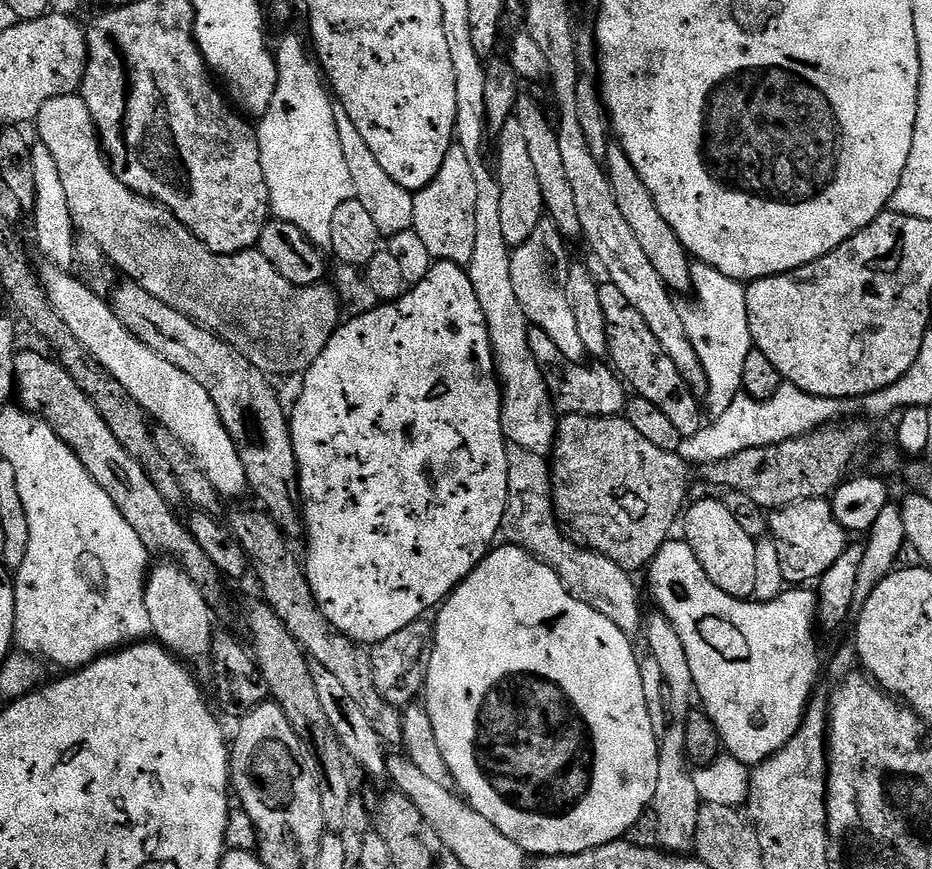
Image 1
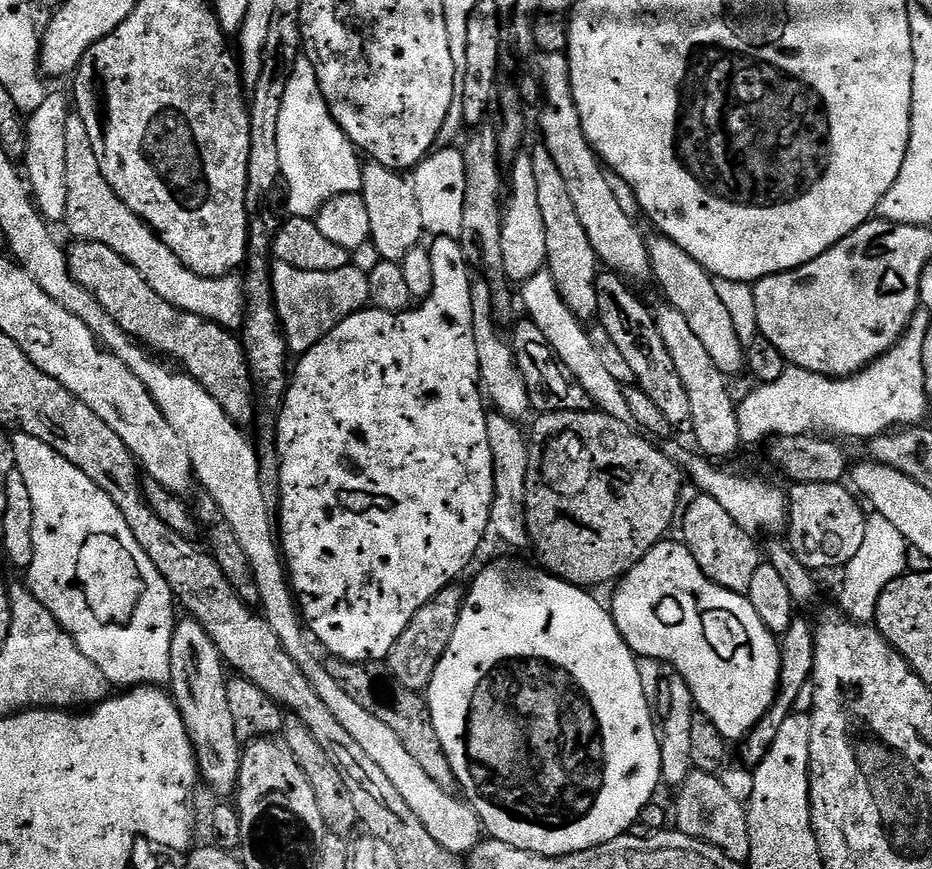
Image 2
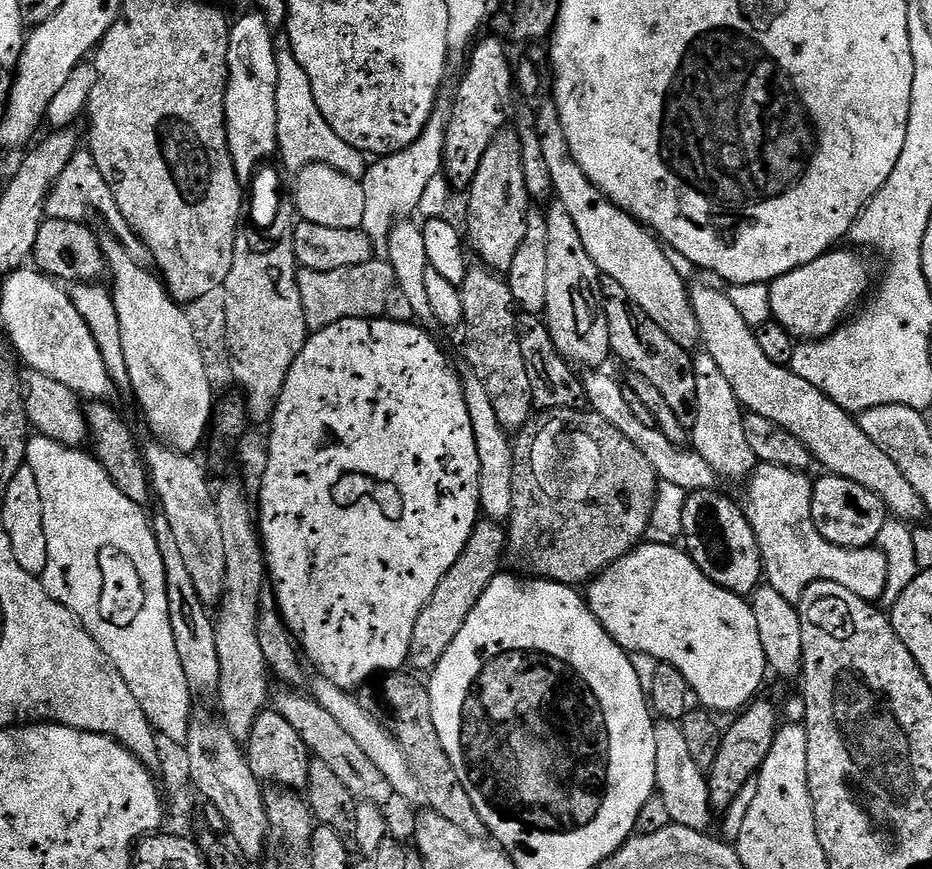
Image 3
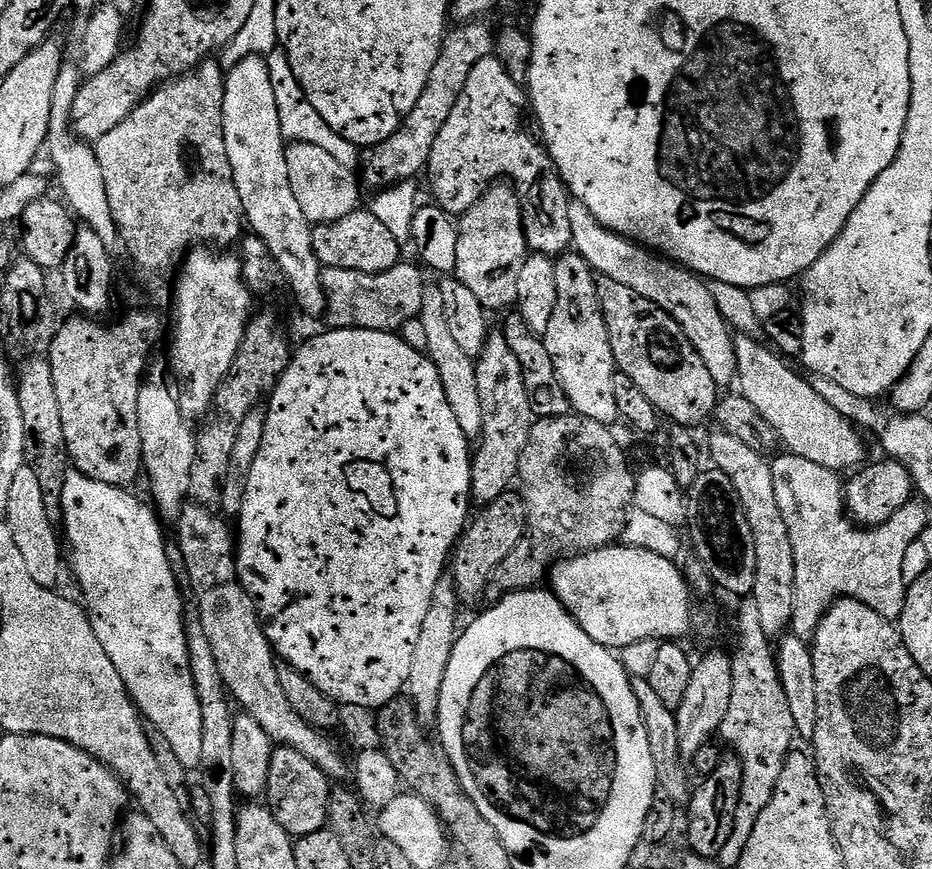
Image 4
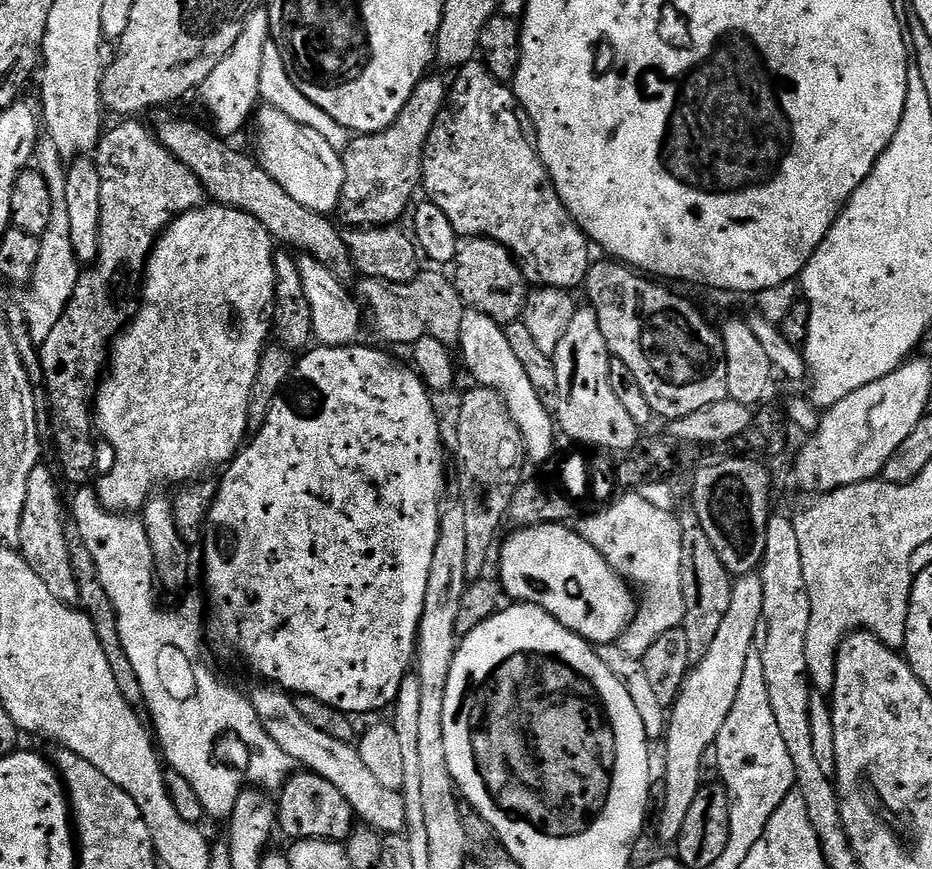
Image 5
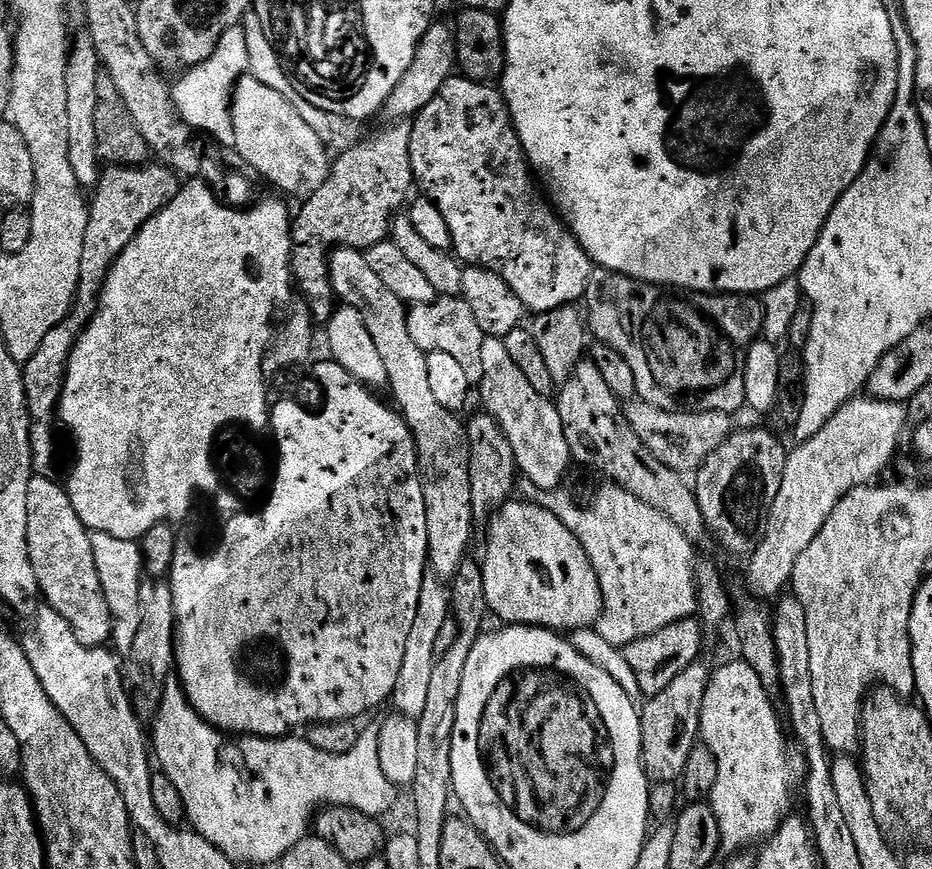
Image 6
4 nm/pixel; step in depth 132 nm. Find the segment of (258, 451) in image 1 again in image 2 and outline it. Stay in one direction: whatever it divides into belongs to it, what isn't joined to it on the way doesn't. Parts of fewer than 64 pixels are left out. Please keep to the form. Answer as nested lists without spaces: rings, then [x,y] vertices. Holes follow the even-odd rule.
[[[76,240],[72,245],[67,245],[66,257],[72,280],[78,282],[78,286],[85,288],[95,298],[98,306],[102,306],[102,310],[106,310],[106,314],[110,314],[110,318],[118,322],[118,326],[127,336],[153,353],[161,352],[162,355],[180,362],[185,373],[213,396],[233,422],[241,426],[253,423],[256,402],[251,372],[243,343],[233,331],[200,315],[180,311],[170,302],[166,302],[166,298],[162,298],[162,294],[157,294],[154,286],[150,286],[150,282],[146,282],[146,278],[142,278],[142,274],[138,274],[138,270],[134,270],[134,266],[126,262],[126,258],[122,258],[122,254],[114,254],[114,250],[110,250],[110,246],[102,246],[102,242]]]

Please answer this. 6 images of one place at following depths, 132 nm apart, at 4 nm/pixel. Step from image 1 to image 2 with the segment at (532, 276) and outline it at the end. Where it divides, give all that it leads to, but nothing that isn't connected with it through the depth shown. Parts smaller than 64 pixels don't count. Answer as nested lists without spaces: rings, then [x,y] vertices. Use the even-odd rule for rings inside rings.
[[[545,270],[534,274],[534,278],[530,278],[522,286],[522,292],[524,292],[524,308],[528,311],[525,312],[527,319],[532,320],[534,326],[538,326],[538,330],[542,330],[546,342],[550,342],[550,346],[556,351],[566,370],[570,370],[570,374],[574,374],[582,390],[590,394],[593,405],[606,415],[618,418],[618,422],[634,425],[634,414],[630,414],[630,406],[626,406],[622,385],[606,371],[598,353],[594,350],[594,345],[590,343],[590,334],[585,321],[579,320],[572,313],[570,306],[562,298],[552,273]]]

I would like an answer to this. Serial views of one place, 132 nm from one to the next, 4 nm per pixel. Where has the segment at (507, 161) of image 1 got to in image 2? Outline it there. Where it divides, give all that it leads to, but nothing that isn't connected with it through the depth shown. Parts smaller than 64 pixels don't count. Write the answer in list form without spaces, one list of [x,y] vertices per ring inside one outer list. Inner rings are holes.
[[[520,154],[511,161],[506,176],[506,207],[502,226],[502,266],[503,275],[513,285],[523,286],[534,274],[545,271],[546,225],[542,222],[542,206],[538,203],[538,185],[534,179],[534,162],[531,155]]]

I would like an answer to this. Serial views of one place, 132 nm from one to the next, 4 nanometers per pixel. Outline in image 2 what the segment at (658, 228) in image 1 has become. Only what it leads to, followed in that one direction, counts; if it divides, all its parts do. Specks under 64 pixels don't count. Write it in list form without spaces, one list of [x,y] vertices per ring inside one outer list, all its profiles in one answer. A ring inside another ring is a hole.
[[[659,234],[648,240],[648,261],[652,267],[651,275],[656,276],[660,288],[669,305],[672,305],[686,318],[690,330],[706,346],[710,358],[714,358],[714,366],[722,370],[725,377],[733,378],[746,368],[746,348],[741,344],[738,334],[734,330],[734,322],[730,318],[730,310],[726,310],[722,298],[718,298],[716,280],[701,264],[694,262],[682,246],[675,244],[670,238]]]

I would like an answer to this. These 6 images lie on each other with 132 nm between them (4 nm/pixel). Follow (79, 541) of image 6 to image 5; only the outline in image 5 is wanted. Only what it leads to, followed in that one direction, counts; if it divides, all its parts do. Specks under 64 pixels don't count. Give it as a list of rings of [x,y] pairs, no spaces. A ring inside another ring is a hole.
[[[41,462],[30,470],[30,482],[26,482],[26,506],[22,510],[22,530],[18,551],[24,561],[46,582],[50,594],[64,604],[79,605],[78,582],[74,582],[74,570],[70,570],[70,552],[66,550],[66,504],[60,501],[60,492],[48,470]]]

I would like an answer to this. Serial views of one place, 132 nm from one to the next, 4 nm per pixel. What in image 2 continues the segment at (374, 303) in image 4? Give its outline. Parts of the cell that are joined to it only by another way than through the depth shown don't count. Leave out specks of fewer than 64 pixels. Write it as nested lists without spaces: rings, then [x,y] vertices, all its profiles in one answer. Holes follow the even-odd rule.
[[[276,262],[270,268],[270,283],[274,307],[280,315],[280,327],[284,330],[284,339],[288,341],[288,351],[292,354],[309,352],[323,336],[330,334],[330,330],[334,330],[334,326],[338,326],[354,313],[363,312],[369,307],[372,298],[368,272],[355,266],[323,272],[322,270],[298,270],[289,264]]]

